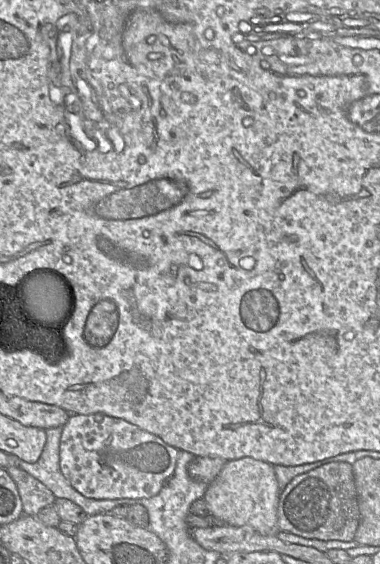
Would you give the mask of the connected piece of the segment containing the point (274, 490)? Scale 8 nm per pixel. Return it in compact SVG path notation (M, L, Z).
M252 457L227 461L208 485L203 499L209 513L225 525L250 526L262 535L275 534L277 531L279 485L270 463Z

